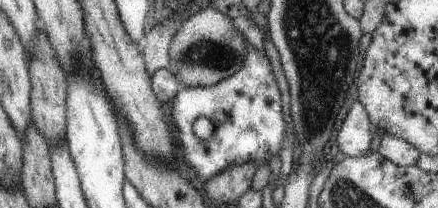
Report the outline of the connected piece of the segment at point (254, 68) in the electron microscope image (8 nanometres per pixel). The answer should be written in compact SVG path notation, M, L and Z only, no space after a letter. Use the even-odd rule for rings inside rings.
M247 40L246 47L248 50L244 65L235 74L211 86L180 87L176 96L171 100L173 101L172 117L176 126L175 134L179 154L197 172L203 182L207 182L214 174L231 165L240 165L249 161L255 161L258 166L261 163L268 164L271 154L279 155L283 144L285 119L281 109L281 92L277 79L271 71L269 59L261 56ZM199 116L212 119L221 118L216 121L215 130L207 140L199 140L197 136L193 136L193 118L199 118Z

